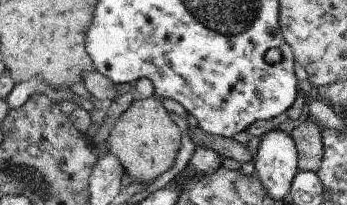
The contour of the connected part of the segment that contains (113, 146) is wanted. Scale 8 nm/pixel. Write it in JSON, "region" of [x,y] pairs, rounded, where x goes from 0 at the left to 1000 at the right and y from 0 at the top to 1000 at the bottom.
{"region":[[[447,473],[395,488],[334,585],[303,737],[343,776],[363,888],[398,883],[424,917],[464,844],[499,815],[522,717],[522,644]]]}

